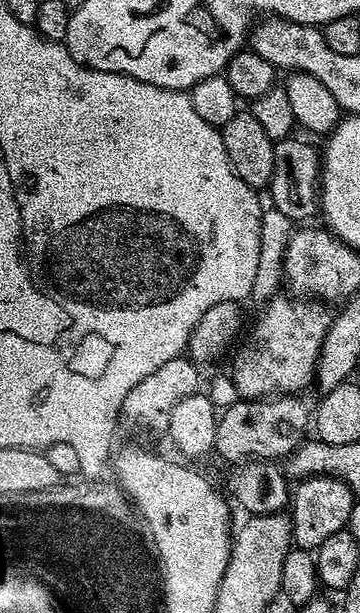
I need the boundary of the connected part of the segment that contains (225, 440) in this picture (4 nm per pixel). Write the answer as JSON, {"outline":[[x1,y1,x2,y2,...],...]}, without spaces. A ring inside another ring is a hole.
{"outline":[[284,394,239,400,225,407,219,415,214,450,228,460,282,460,302,445,307,437,306,429,309,431,311,426,312,402,306,396]]}

